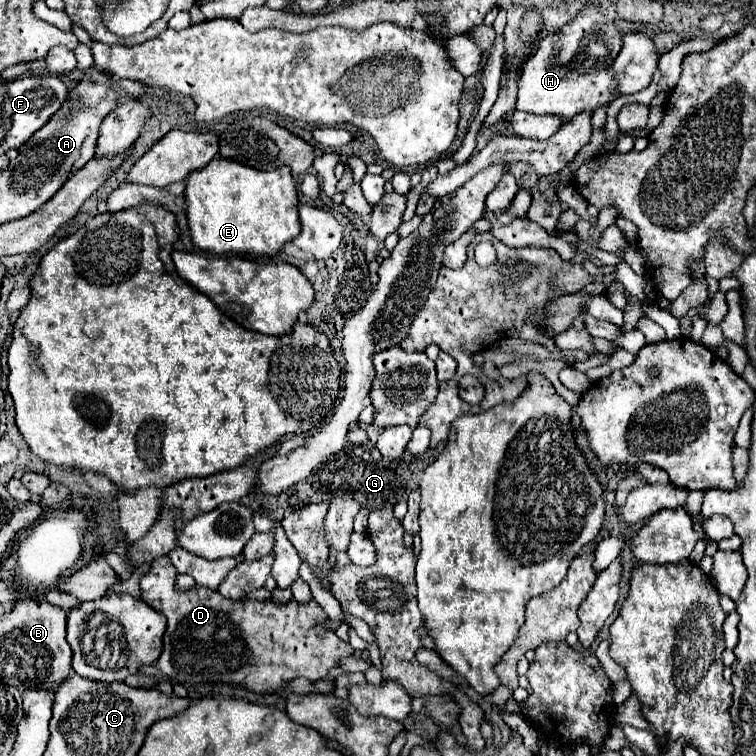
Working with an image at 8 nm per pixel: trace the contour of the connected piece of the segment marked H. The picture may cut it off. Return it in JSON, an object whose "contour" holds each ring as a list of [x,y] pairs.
{"contour":[[[585,4],[585,8],[581,8],[571,22],[563,24],[559,30],[541,38],[537,52],[533,52],[527,58],[519,80],[517,110],[531,114],[559,116],[561,124],[567,124],[579,112],[595,112],[601,106],[609,106],[609,102],[617,98],[617,94],[613,92],[613,60],[621,50],[621,40],[623,34],[617,30],[617,26],[603,18],[601,4]]]}

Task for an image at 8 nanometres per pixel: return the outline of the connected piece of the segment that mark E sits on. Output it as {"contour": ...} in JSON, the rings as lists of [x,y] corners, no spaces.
{"contour":[[[217,156],[205,168],[189,174],[185,198],[193,244],[211,254],[251,254],[271,258],[301,232],[297,188],[285,166],[261,172]]]}

